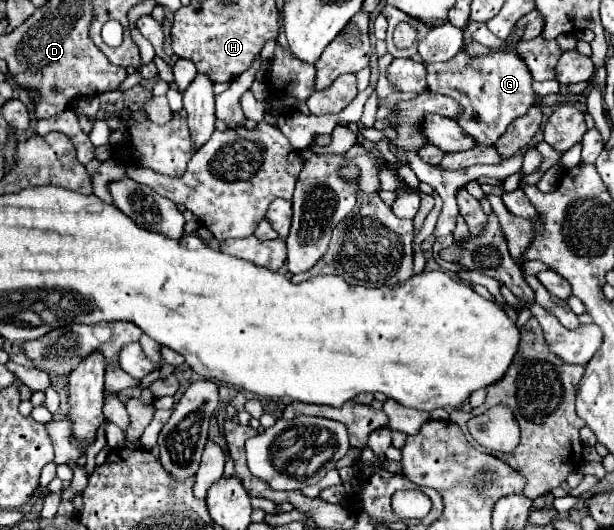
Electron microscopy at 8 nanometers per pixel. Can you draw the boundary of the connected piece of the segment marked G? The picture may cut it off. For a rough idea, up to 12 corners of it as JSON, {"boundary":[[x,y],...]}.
{"boundary":[[512,28],[488,56],[428,64],[428,90],[492,146],[536,104]]}

